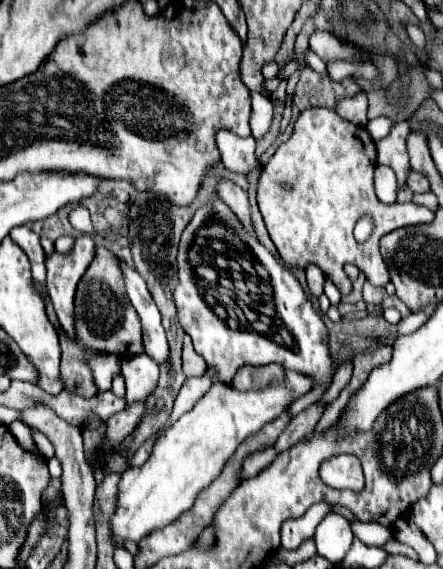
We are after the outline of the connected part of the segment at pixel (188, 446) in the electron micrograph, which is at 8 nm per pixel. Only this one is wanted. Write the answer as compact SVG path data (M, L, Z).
M283 370L283 380L271 382L261 390L241 392L223 384L213 384L211 390L159 438L143 466L133 466L123 472L117 508L111 516L115 546L121 548L123 540L139 542L149 532L167 526L179 514L189 510L197 494L221 474L237 446L241 446L241 442L251 434L259 432L265 424L277 420L313 386L313 378L295 370Z

